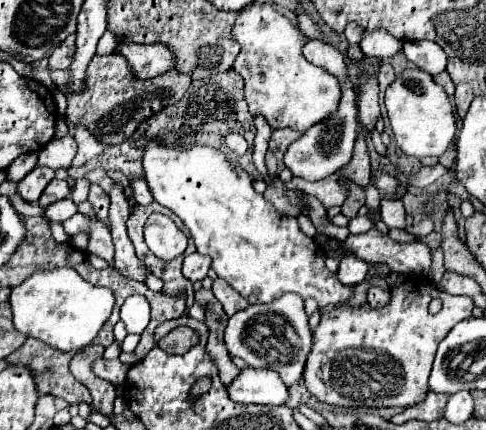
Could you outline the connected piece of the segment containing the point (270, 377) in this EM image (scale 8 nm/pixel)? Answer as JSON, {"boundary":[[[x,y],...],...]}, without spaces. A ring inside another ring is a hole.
{"boundary":[[[245,367],[227,391],[231,399],[245,405],[285,405],[289,399],[289,391],[275,371],[259,371],[253,367]]]}

